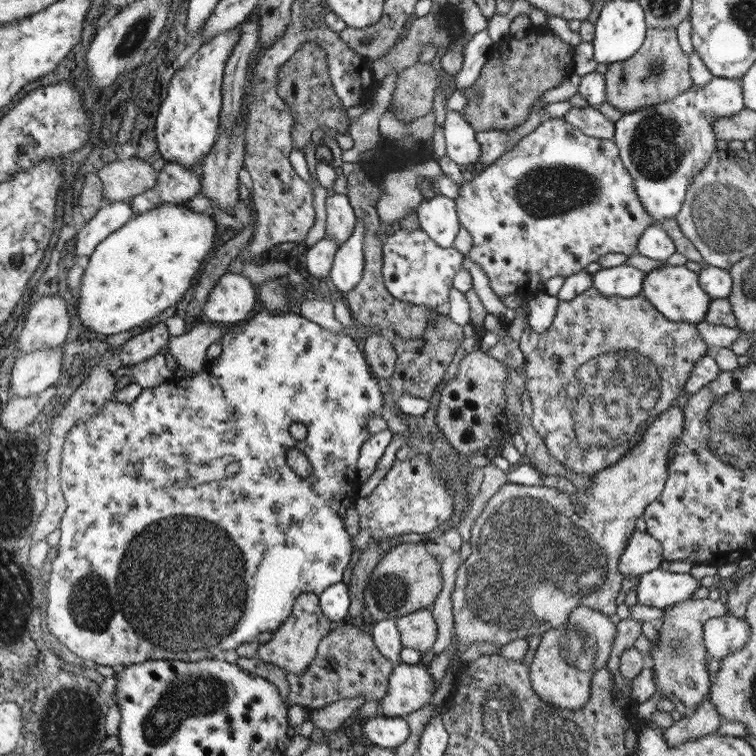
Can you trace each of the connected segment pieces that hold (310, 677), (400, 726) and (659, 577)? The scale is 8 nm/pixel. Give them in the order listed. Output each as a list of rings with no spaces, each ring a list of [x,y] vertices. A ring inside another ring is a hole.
[[[339,626],[321,640],[317,658],[311,662],[311,666],[301,676],[291,678],[291,694],[287,696],[287,702],[297,704],[299,708],[307,706],[307,710],[319,710],[337,700],[357,698],[361,694],[367,698],[367,702],[381,702],[391,674],[393,664],[379,652],[371,636],[355,626]]]
[[[369,718],[359,726],[361,736],[369,742],[369,746],[397,748],[409,738],[409,728],[405,718]]]
[[[653,570],[637,582],[637,602],[641,608],[669,608],[687,602],[699,590],[699,580],[691,574],[675,574],[667,570]]]

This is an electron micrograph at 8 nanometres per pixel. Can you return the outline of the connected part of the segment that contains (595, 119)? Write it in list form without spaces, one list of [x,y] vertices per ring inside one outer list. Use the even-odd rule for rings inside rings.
[[[571,108],[565,116],[565,122],[571,126],[579,128],[583,134],[593,136],[593,138],[603,138],[603,140],[613,140],[615,136],[615,122],[603,116],[597,108]]]

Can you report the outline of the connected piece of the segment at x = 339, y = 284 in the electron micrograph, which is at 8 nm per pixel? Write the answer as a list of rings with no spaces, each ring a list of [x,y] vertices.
[[[355,224],[355,230],[349,236],[347,244],[335,252],[329,280],[331,280],[331,284],[339,296],[353,292],[353,288],[359,284],[359,280],[363,276],[361,274],[363,272],[361,238],[363,238],[363,226]]]

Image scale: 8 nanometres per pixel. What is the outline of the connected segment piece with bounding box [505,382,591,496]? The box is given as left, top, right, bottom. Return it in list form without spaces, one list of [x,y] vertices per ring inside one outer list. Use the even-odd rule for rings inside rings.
[[[507,382],[505,386],[505,400],[507,400],[507,412],[515,414],[517,420],[519,420],[519,434],[523,436],[525,440],[525,464],[533,466],[537,472],[541,472],[543,476],[557,476],[557,478],[565,478],[571,482],[571,486],[577,490],[577,494],[585,496],[589,494],[589,488],[591,488],[591,478],[585,476],[585,474],[575,474],[571,470],[567,470],[561,462],[557,462],[545,448],[541,436],[533,430],[531,426],[531,420],[523,416],[523,408],[521,408],[521,400],[519,396],[515,394],[513,390],[513,382]]]

